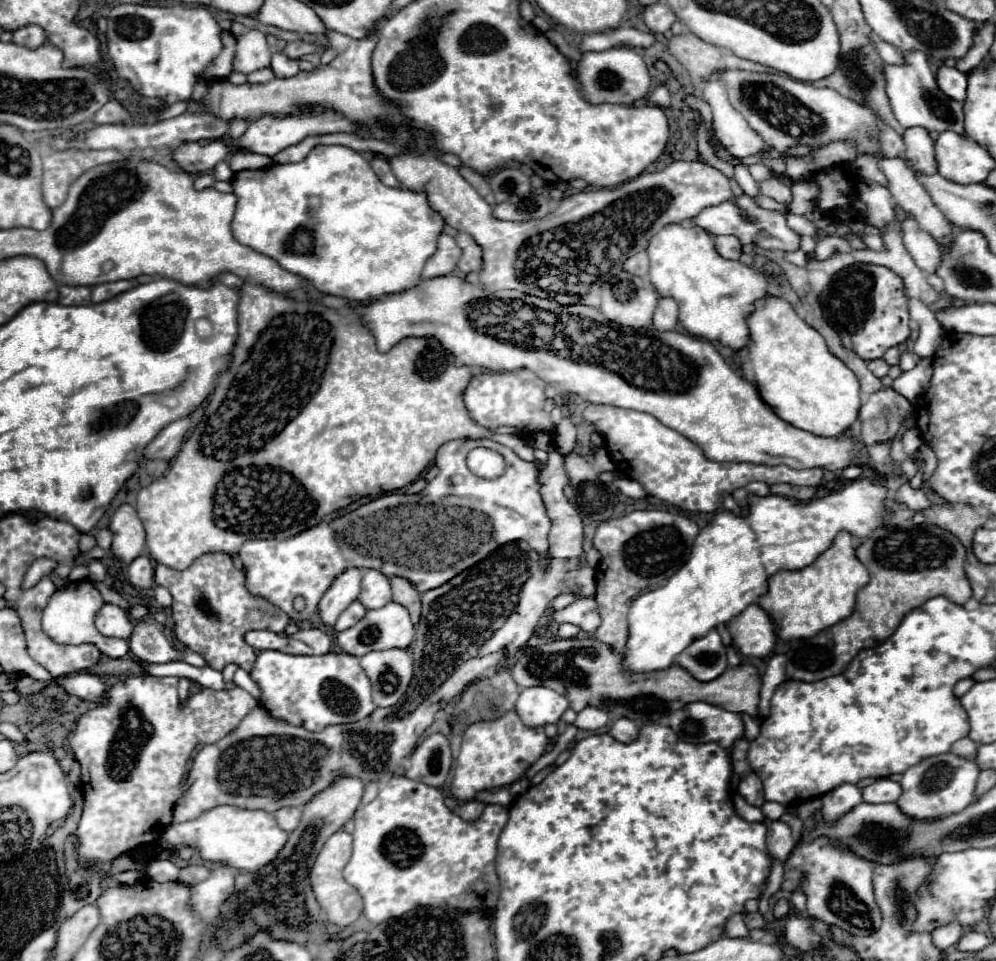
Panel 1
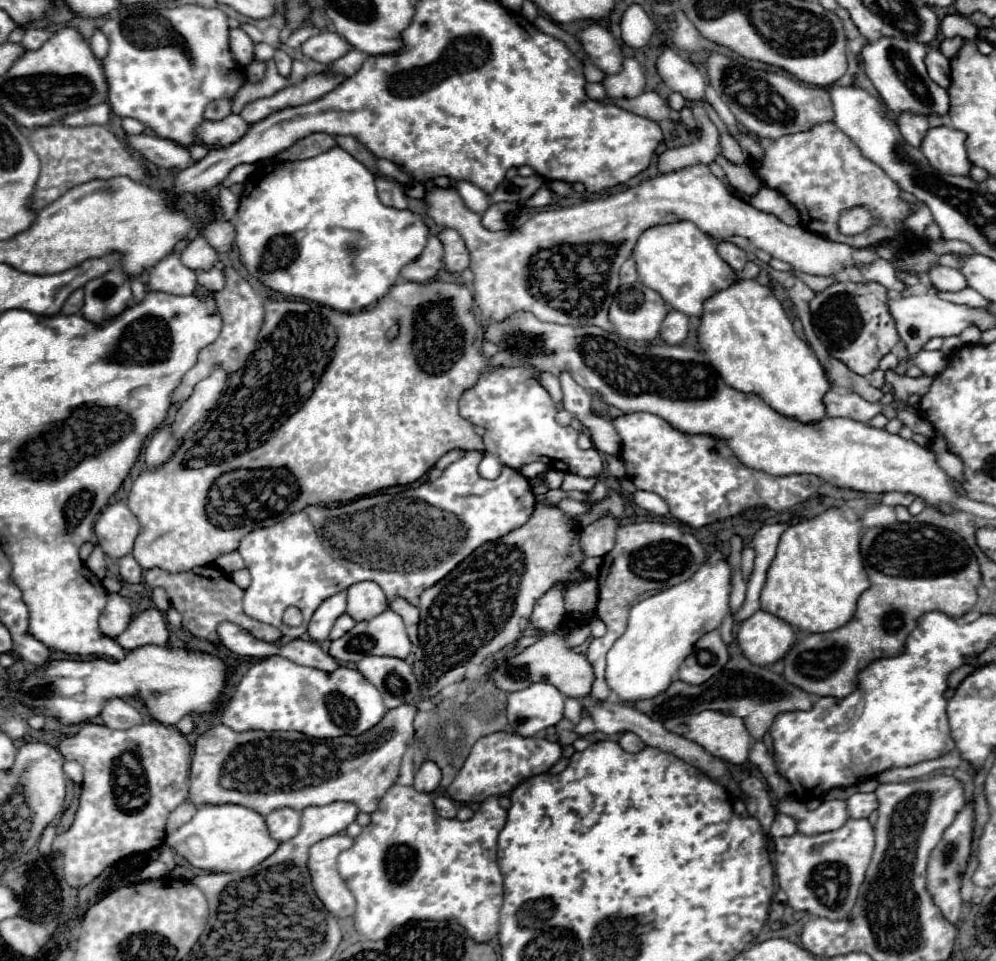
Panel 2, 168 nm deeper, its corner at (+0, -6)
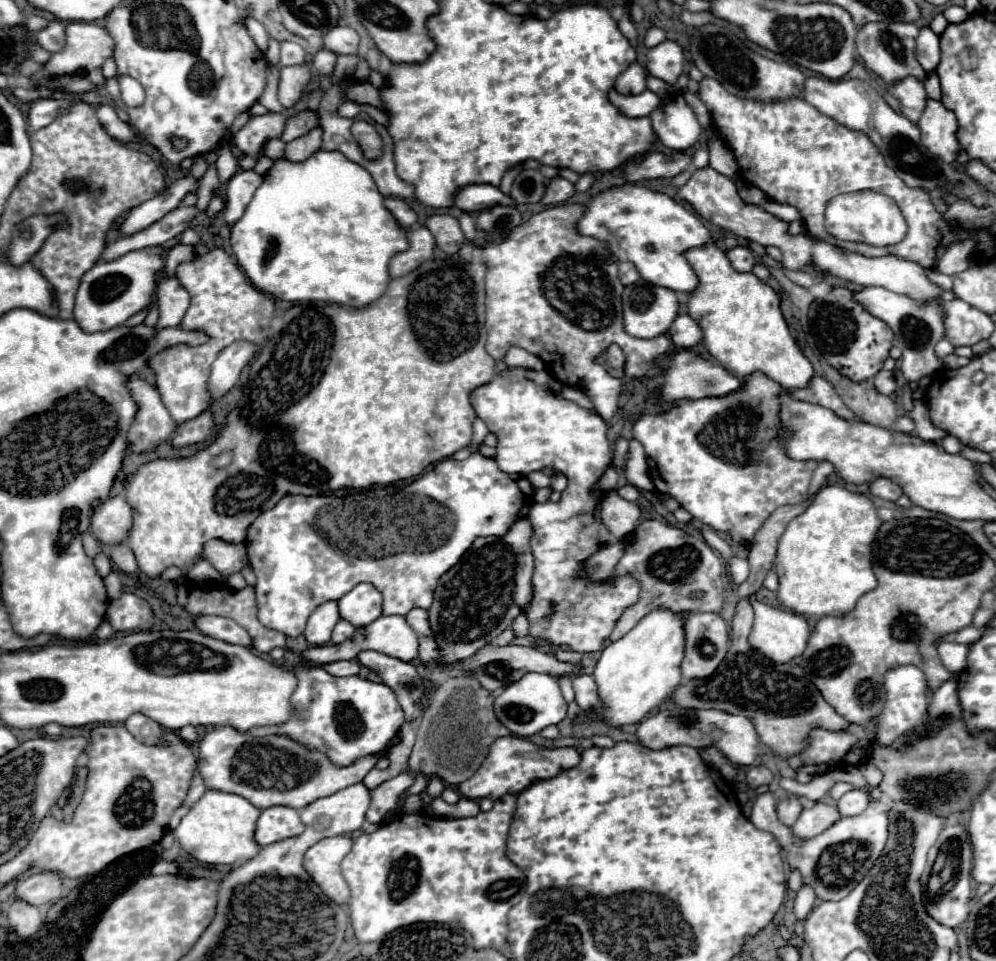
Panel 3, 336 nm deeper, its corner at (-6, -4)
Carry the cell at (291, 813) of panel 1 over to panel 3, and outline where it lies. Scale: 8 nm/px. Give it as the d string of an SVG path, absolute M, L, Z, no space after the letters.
M271 806L261 810L261 816L255 824L255 842L265 848L273 842L299 836L305 830L299 812L287 806Z

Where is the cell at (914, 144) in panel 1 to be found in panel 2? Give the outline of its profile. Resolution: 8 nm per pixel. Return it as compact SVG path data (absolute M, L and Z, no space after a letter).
M903 114L897 120L901 134L905 136L905 140L909 140L909 144L917 144L917 148L921 146L921 140L925 138L925 132L929 130L929 122L923 116L913 116L913 114Z

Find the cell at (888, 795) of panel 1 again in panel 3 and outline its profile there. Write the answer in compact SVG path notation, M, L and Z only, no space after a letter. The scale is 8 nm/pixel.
M851 790L839 798L837 810L841 816L857 816L867 808L867 804L869 804L869 794L865 790Z

